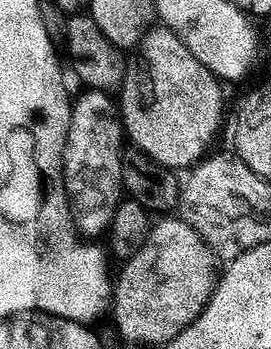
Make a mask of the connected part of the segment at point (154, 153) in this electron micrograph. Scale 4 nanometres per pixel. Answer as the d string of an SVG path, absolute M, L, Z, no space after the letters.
M149 29L127 63L124 85L118 91L118 113L125 135L135 149L141 150L161 168L187 171L209 153L208 145L220 130L220 121L224 118L224 94L220 91L222 82L196 59L194 52L190 52L182 40L178 40L173 30L156 29Z

